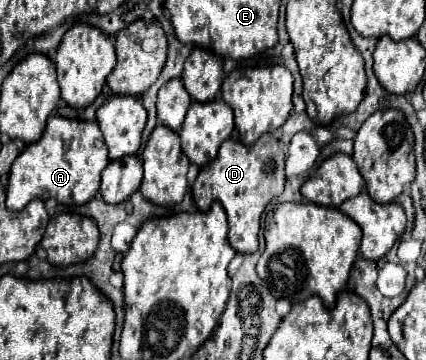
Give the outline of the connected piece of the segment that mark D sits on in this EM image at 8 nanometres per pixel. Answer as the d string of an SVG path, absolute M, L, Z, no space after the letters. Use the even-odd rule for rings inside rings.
M265 133L253 145L227 139L217 157L201 167L191 193L201 211L207 211L213 199L221 201L229 219L229 243L235 253L255 253L259 249L259 227L265 207L283 193L285 187L285 153L283 145L271 133Z

